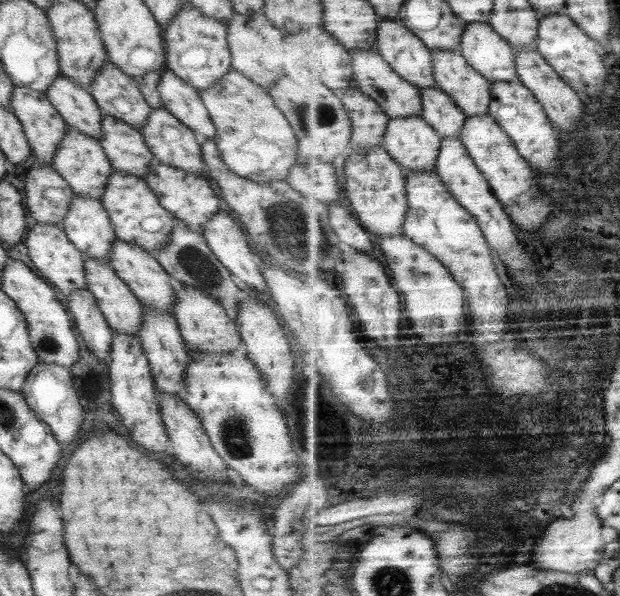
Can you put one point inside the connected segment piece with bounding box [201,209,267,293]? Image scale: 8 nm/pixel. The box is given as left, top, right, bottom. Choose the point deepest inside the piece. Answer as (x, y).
(226, 239)

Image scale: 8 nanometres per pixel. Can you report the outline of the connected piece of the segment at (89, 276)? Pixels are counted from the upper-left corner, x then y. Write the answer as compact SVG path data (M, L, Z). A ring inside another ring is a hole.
M86 258L84 261L86 286L95 298L101 313L113 332L133 334L138 336L138 331L143 323L144 305L134 296L128 285L109 266L108 260L94 260Z

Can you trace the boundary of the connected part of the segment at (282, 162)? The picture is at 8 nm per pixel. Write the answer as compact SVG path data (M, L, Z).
M231 68L218 82L200 90L200 94L214 123L214 141L226 167L254 183L285 181L297 162L298 140L266 89Z

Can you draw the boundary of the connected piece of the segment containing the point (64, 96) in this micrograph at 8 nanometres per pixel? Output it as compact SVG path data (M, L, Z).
M59 73L45 93L68 127L76 129L82 135L100 139L102 111L90 92L86 92L71 78Z

